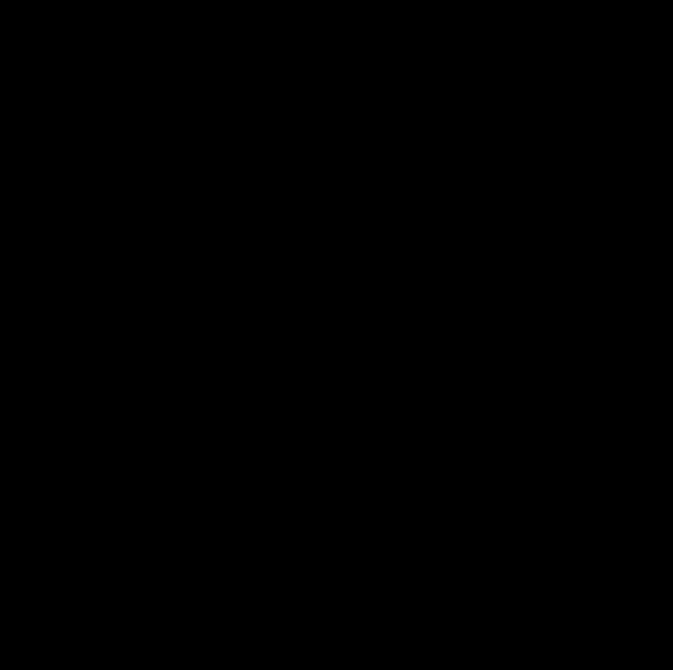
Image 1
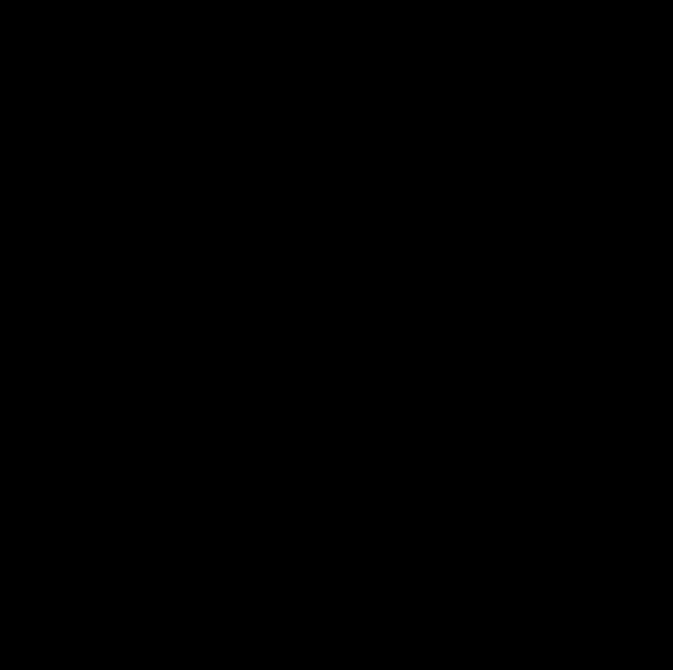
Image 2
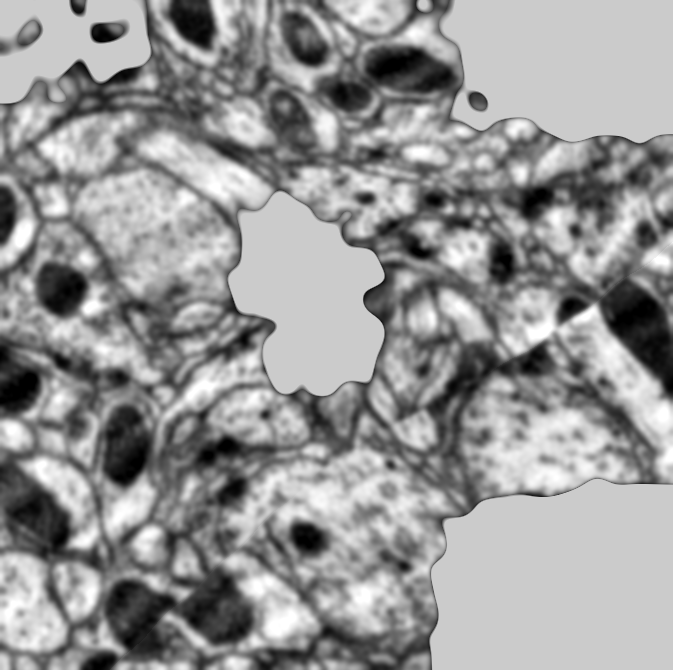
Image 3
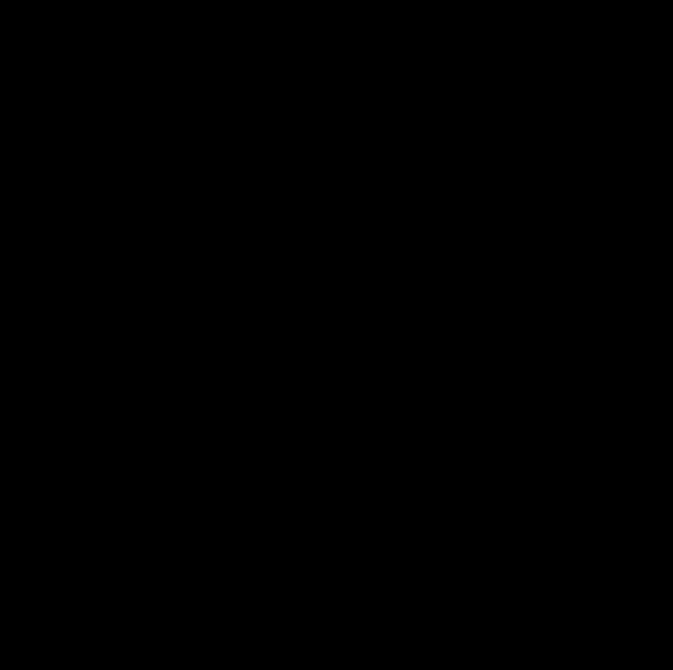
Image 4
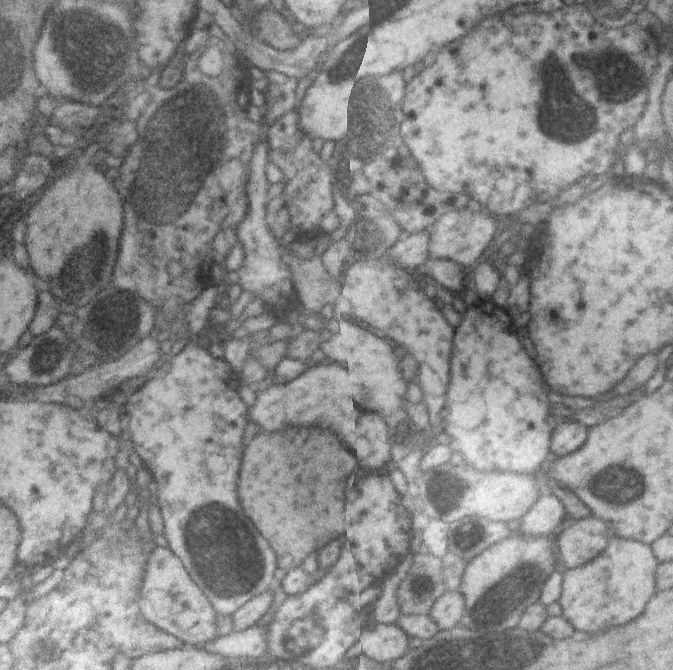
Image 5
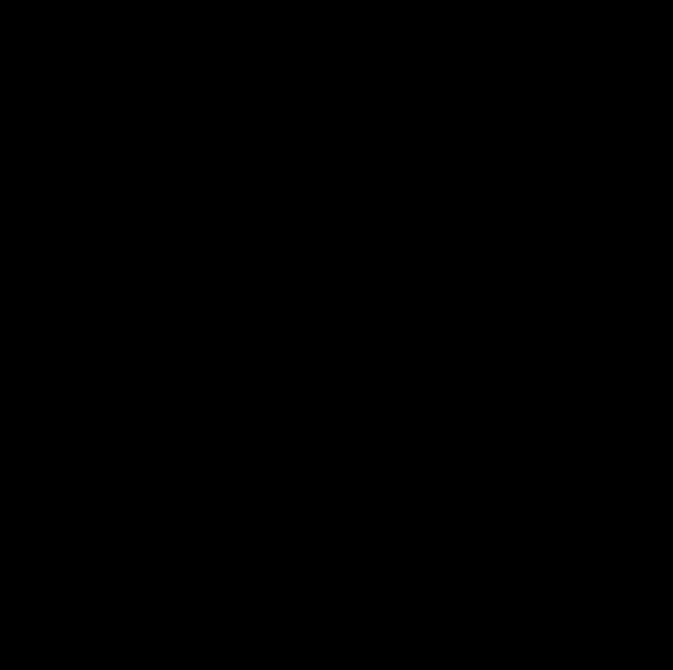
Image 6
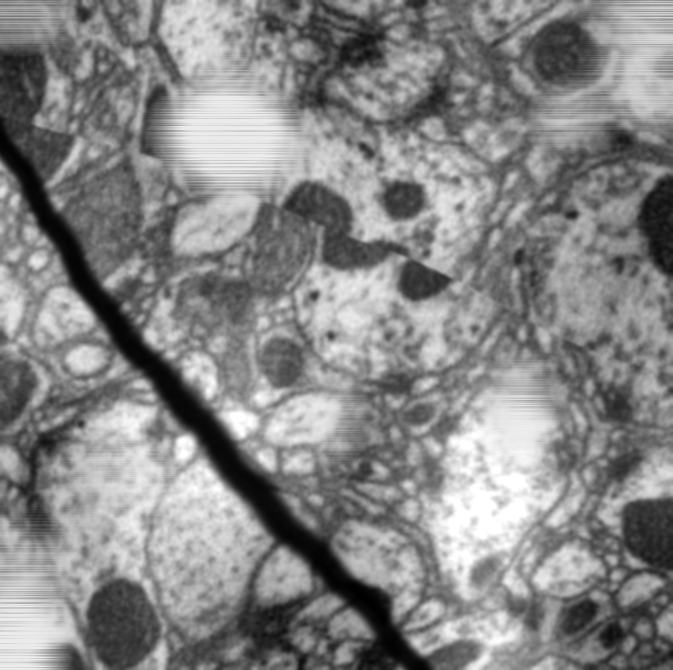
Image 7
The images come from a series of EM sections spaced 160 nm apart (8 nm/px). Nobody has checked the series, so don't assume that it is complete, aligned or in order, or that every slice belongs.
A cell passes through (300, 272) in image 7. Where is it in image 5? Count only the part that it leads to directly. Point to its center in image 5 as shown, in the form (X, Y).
(368, 117)

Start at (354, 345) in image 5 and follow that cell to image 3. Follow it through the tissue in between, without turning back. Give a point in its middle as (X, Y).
(254, 204)

